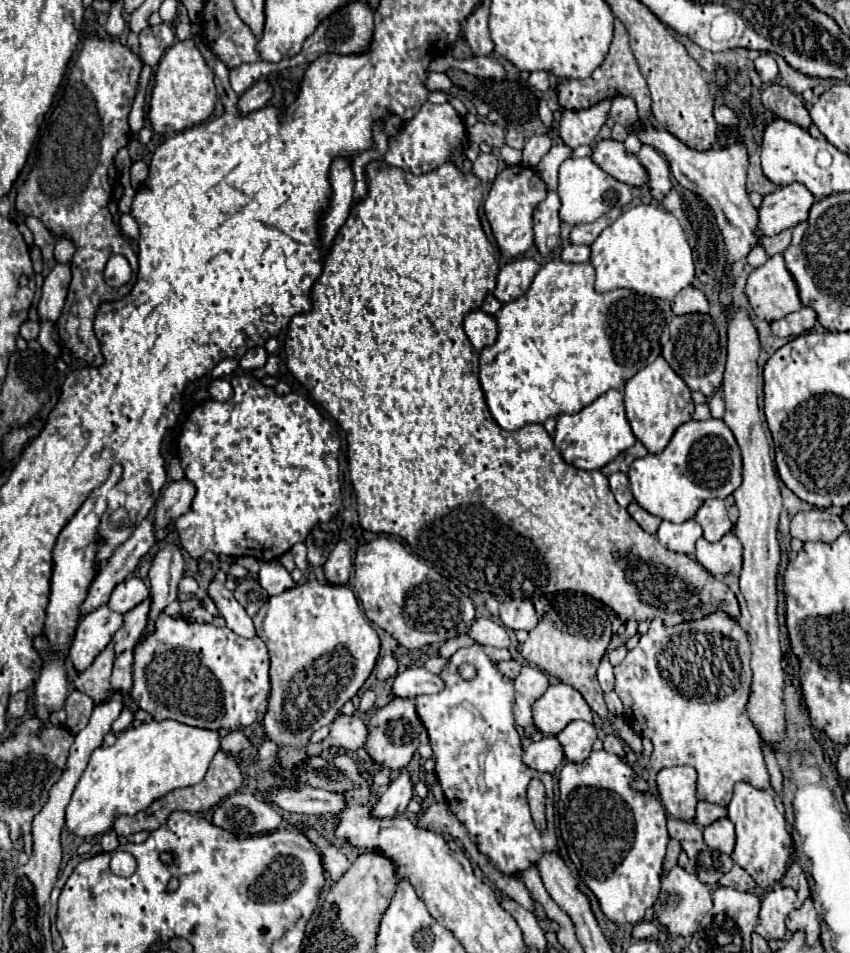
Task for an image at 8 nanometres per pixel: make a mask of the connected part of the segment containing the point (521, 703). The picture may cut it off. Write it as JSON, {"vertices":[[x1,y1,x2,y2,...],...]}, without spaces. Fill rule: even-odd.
{"vertices":[[523,665,519,677,515,679,515,721,521,727,533,727,531,707,547,691,547,675,535,665]]}

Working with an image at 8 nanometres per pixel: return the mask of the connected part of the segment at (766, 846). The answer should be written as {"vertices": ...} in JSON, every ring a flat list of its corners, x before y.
{"vertices":[[737,783,727,811,729,811,727,817,735,825,735,833,737,833,735,851,731,853,733,861,739,867,743,867,761,889,779,883,791,861,791,835,787,831,783,813,779,813,775,805,773,791,771,789,759,791,749,783]]}

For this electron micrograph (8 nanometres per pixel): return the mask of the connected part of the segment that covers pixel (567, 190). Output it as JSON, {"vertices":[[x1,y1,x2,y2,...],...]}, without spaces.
{"vertices":[[589,157,581,159,565,159,559,167,559,197,561,197,561,209,559,217,561,221,573,225,591,223,603,213,607,213,613,207,625,207,631,199,631,187,627,183,617,181,609,173,605,173,599,165,595,165]]}

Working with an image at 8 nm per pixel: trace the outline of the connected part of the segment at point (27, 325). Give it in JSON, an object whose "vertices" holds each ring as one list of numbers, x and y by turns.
{"vertices":[[27,320,20,327,20,336,29,341,36,339,39,334,40,325,38,322]]}

